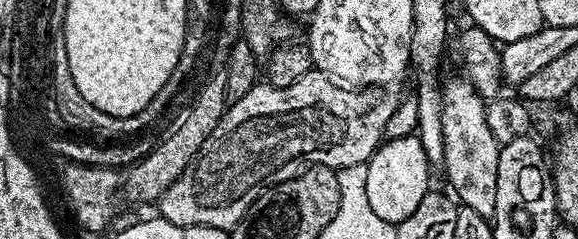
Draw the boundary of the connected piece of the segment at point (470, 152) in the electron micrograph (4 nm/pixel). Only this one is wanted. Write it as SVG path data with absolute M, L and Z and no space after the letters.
M464 78L450 80L443 85L442 126L444 136L443 172L446 172L449 189L457 201L493 219L496 206L496 173L499 168L501 145L494 138L488 122L485 101L475 92L474 86Z

